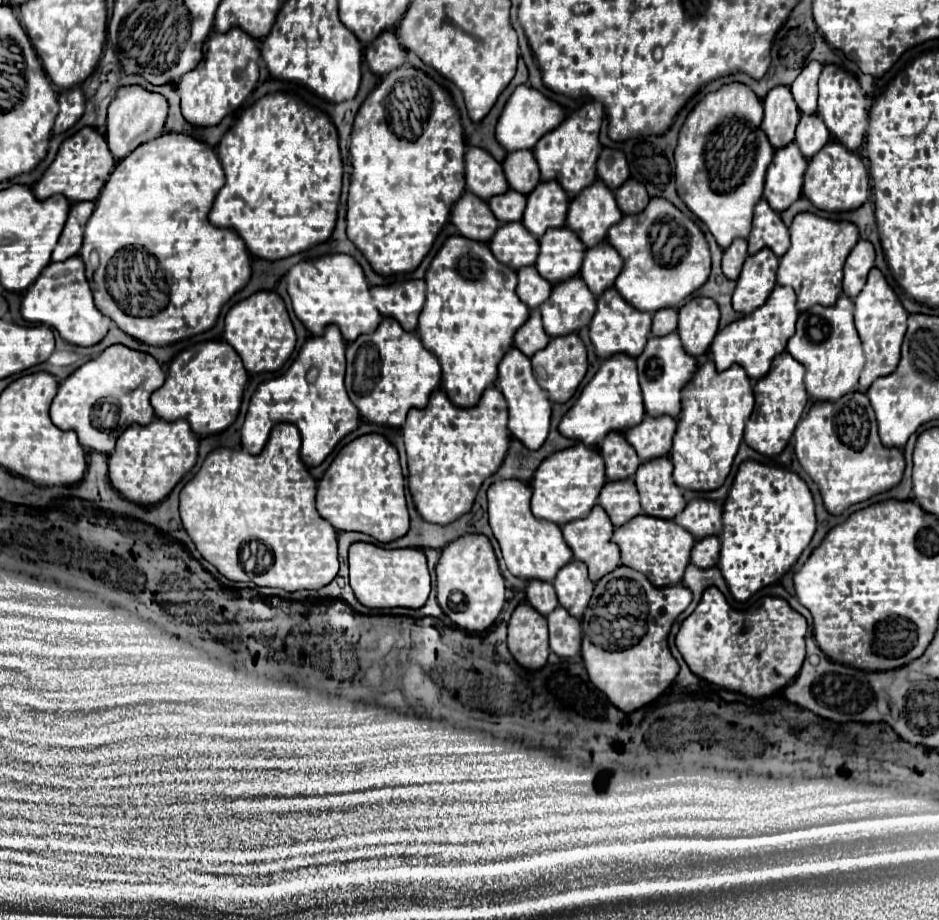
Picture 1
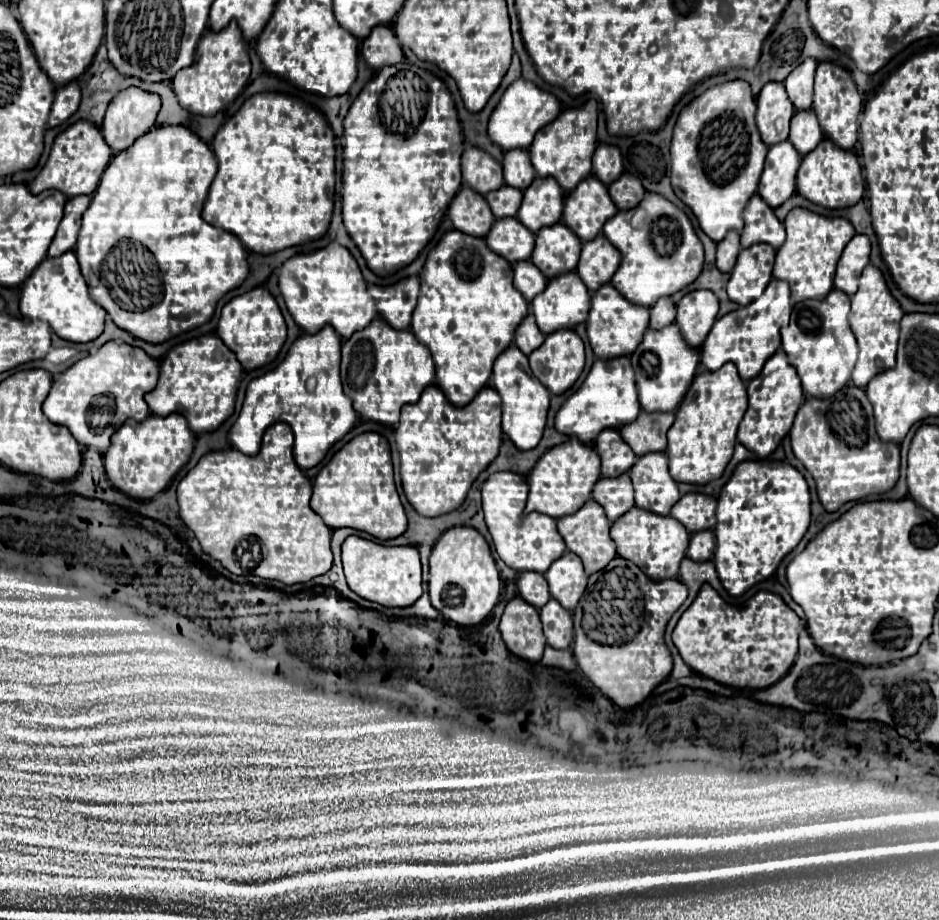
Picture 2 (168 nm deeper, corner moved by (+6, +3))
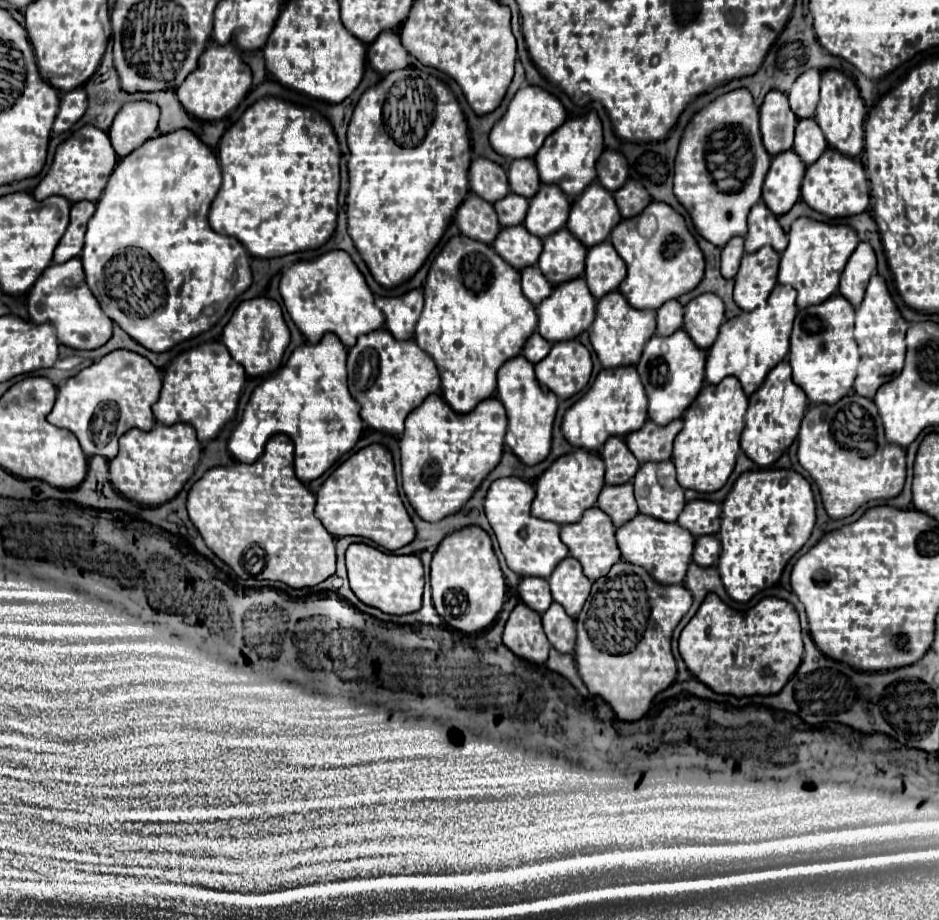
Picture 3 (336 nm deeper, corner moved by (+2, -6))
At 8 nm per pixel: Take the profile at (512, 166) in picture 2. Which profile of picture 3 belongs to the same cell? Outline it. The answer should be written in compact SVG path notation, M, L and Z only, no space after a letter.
M533 158L513 160L513 164L509 168L509 186L511 186L511 192L515 192L519 196L525 196L525 198L535 196L535 192L541 186L541 180L539 180Z

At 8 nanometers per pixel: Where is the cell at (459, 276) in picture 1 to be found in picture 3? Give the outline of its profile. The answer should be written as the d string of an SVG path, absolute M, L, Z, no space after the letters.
M453 236L433 260L423 286L424 308L415 328L414 339L437 364L441 374L441 392L455 412L471 412L481 400L489 398L497 388L497 372L509 358L521 354L525 340L537 328L535 306L521 292L521 274L501 260L497 252L483 242L467 236Z

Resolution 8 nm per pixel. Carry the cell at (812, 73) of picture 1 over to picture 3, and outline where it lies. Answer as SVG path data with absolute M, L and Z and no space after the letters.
M811 68L809 72L803 72L791 92L789 92L789 104L791 110L799 116L799 118L813 118L815 116L815 108L817 108L817 100L819 100L819 80L821 80L821 72Z

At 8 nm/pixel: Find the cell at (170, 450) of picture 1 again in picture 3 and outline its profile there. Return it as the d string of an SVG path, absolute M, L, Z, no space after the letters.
M185 422L173 426L157 424L153 430L143 432L133 428L125 432L119 440L119 454L109 464L111 484L129 500L143 506L159 506L173 500L185 482L193 476L199 464L201 444L195 436L195 428Z

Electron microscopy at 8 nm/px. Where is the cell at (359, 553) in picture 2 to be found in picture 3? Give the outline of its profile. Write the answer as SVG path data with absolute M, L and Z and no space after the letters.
M351 544L347 548L347 572L351 590L367 606L379 608L385 614L409 614L421 608L423 564L415 554L397 556L369 544Z

